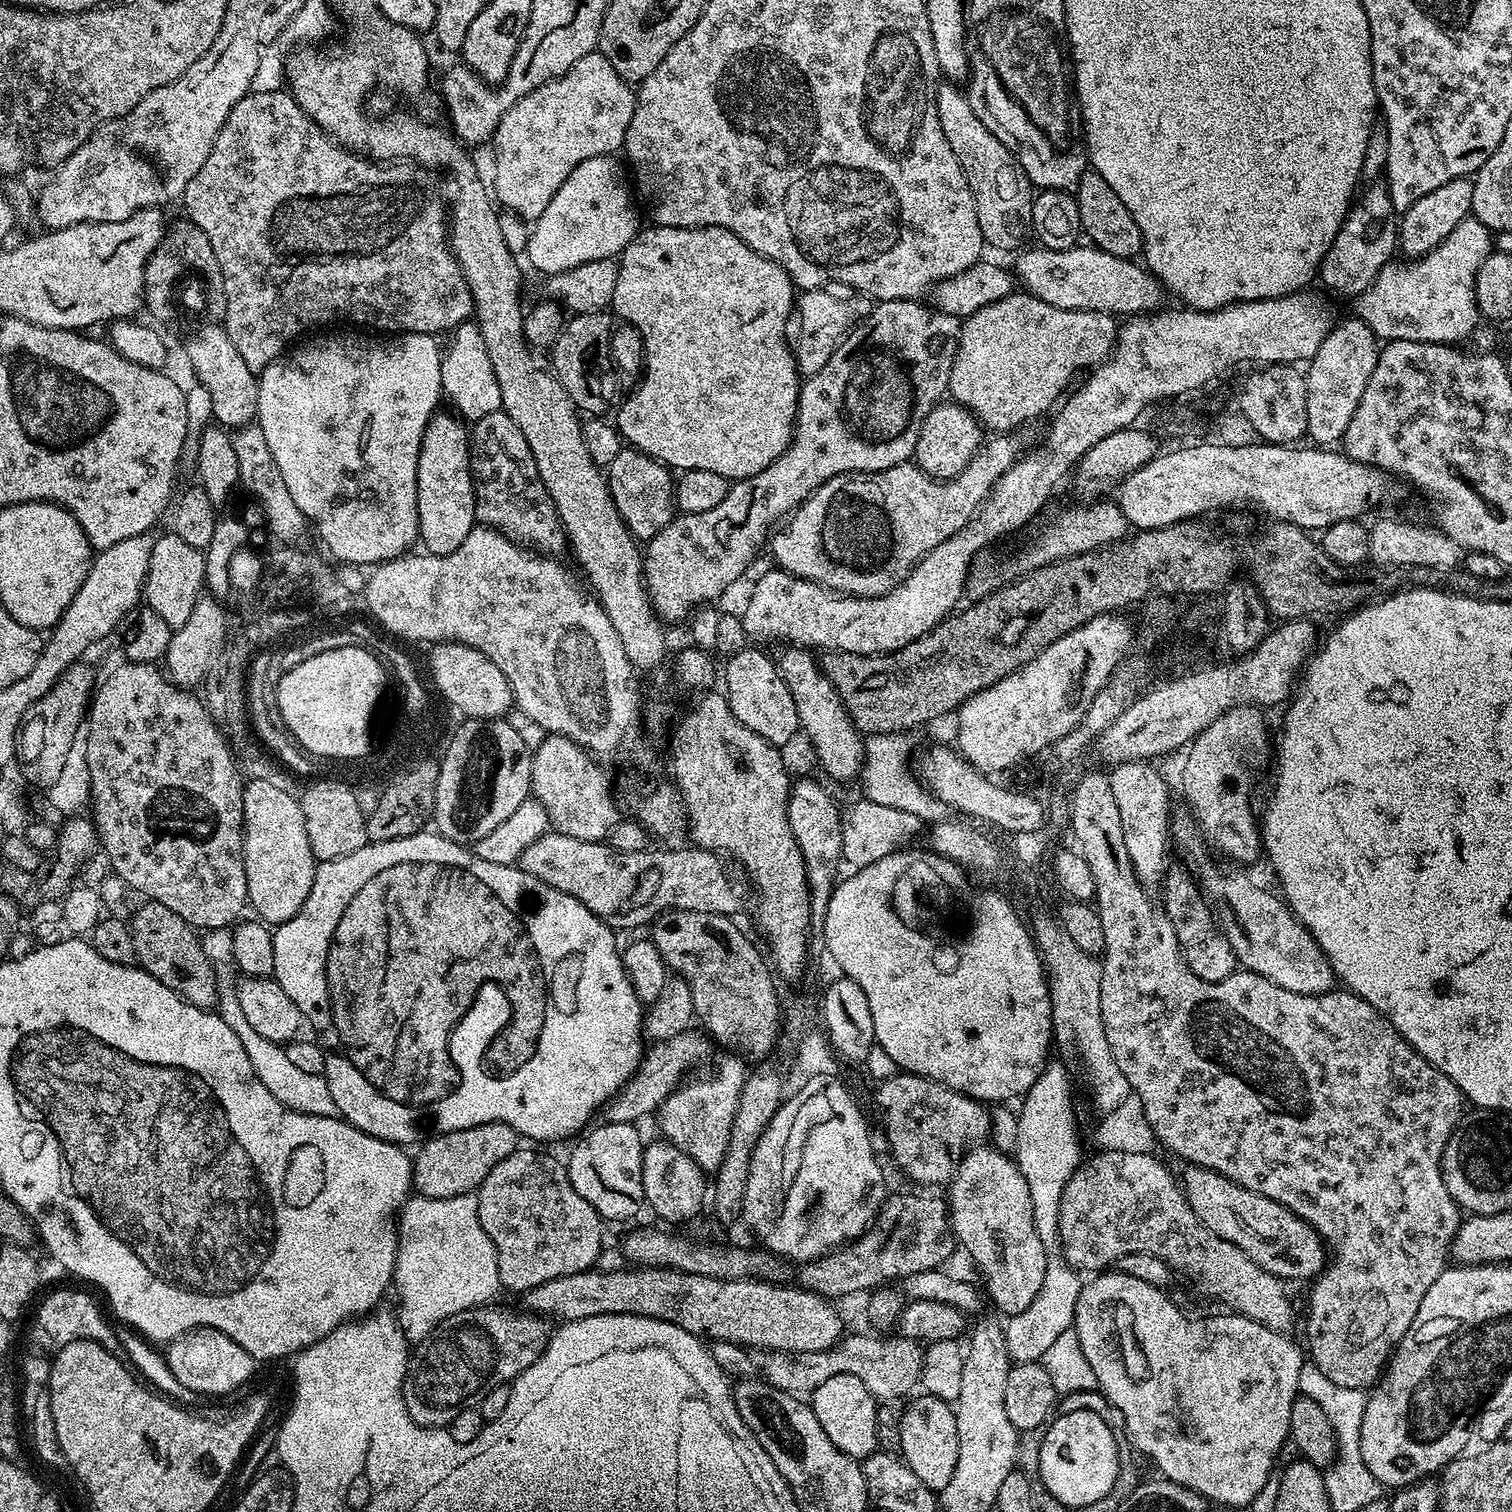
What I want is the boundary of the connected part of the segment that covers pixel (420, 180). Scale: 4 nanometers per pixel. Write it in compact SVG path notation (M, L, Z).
M287 90L251 91L236 103L230 110L222 130L218 130L216 141L210 150L210 158L206 158L206 162L202 162L202 170L198 170L194 178L190 178L190 186L186 186L182 205L184 204L185 210L188 211L187 219L198 225L202 234L206 234L206 238L210 238L214 258L222 270L222 282L226 294L226 310L222 317L222 326L227 330L230 342L238 346L238 354L242 354L242 359L246 362L246 366L250 366L252 372L259 374L266 366L279 360L285 355L289 345L297 339L295 336L303 328L312 328L315 324L340 326L345 320L348 323L345 325L359 326L364 330L379 330L384 334L402 332L441 334L440 332L447 333L456 329L473 315L472 295L468 283L456 255L452 252L452 245L448 243L445 205L442 200L440 205L439 198L434 193L428 192L428 180L423 174L425 175L411 162L377 162L355 152L349 152L347 148L337 144L331 136L325 134L300 109L298 102Z

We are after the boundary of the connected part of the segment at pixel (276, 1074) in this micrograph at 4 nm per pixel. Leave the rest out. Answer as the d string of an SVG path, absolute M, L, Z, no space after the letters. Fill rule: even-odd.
M224 978L217 981L219 986L219 998L217 1000L218 1015L238 1035L242 1042L242 1047L246 1049L246 1054L250 1054L250 1066L254 1066L254 1074L258 1074L258 1078L262 1078L262 1086L266 1086L266 1090L270 1090L270 1094L274 1094L274 1098L278 1098L278 1102L282 1102L290 1110L302 1112L305 1116L340 1116L338 1106L334 1106L334 1098L330 1095L330 1086L324 1075L306 1074L300 1067L294 1066L294 1062L290 1062L290 1058L286 1058L284 1048L281 1045L270 1042L270 1038L262 1038L252 1029L250 1022L247 1021L246 1014L239 1005L238 996L236 994L236 985L230 979Z

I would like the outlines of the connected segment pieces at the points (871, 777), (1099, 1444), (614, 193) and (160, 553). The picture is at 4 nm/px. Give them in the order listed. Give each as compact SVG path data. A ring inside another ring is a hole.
M886 733L884 735L869 735L863 741L863 767L858 775L858 783L860 782L864 787L863 799L917 815L920 820L929 825L941 823L949 819L949 806L946 802L937 799L916 776L917 781L912 777L912 772L908 769L907 738L908 736L904 734Z
M1090 1410L1060 1412L1043 1429L1043 1440L1038 1447L1040 1453L1040 1480L1044 1488L1060 1504L1068 1508L1088 1508L1099 1500L1104 1500L1112 1492L1116 1479L1120 1476L1120 1448L1116 1445L1116 1436L1112 1433L1109 1421Z
M612 156L590 158L574 166L566 182L558 186L558 194L550 198L550 206L546 206L531 225L529 262L543 274L555 274L586 262L619 257L638 231L636 208L632 205L633 189L626 172L625 176L619 162Z
M168 530L165 536L156 536L152 542L152 553L150 554L150 566L147 578L144 579L143 603L149 604L155 612L172 629L186 626L190 619L196 603L200 601L205 591L204 581L204 557L201 549L182 542L176 533Z

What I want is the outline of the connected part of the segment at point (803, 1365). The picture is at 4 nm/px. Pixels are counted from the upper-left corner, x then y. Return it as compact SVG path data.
M856 1332L845 1335L833 1348L818 1350L817 1352L770 1352L760 1350L755 1353L754 1359L759 1375L767 1380L774 1388L780 1388L784 1392L790 1392L793 1396L800 1398L805 1394L811 1394L822 1382L834 1378L834 1374L854 1374L854 1378L862 1378L862 1386L870 1390L872 1395L884 1400L896 1400L899 1396L907 1397L912 1387L921 1383L921 1372L925 1349L917 1341L907 1340L902 1334L896 1334L893 1340L884 1340L883 1335L871 1334L867 1336L864 1332Z

